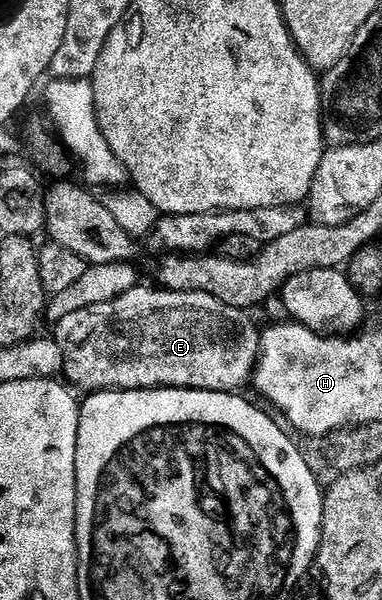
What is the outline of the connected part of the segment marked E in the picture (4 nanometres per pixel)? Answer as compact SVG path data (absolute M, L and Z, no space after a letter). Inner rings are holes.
M136 287L125 291L117 299L109 303L97 303L97 307L85 307L81 311L73 311L73 315L65 315L54 326L55 335L53 342L59 351L61 373L68 386L76 390L84 389L84 394L105 393L108 389L204 389L205 391L217 391L218 393L234 393L242 390L242 385L252 380L255 376L255 364L259 362L259 338L260 330L255 330L255 325L250 321L248 314L237 307L229 307L221 303L221 299L213 299L213 295L189 295L185 291L173 291L166 287L154 287L155 289L143 289Z

